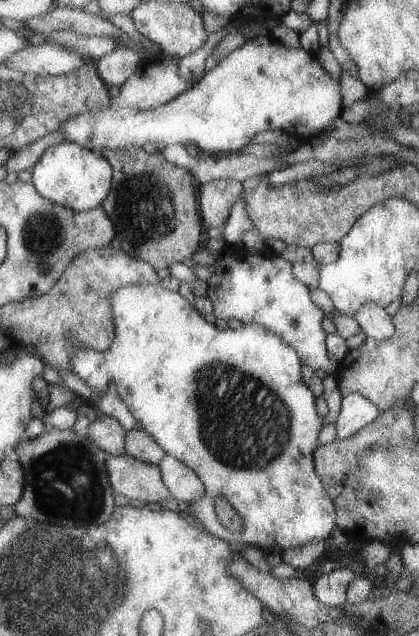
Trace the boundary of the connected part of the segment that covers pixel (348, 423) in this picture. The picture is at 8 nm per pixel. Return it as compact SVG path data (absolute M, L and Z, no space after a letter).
M357 392L343 396L339 415L335 419L337 438L349 438L375 418L379 417L380 409L366 397Z

